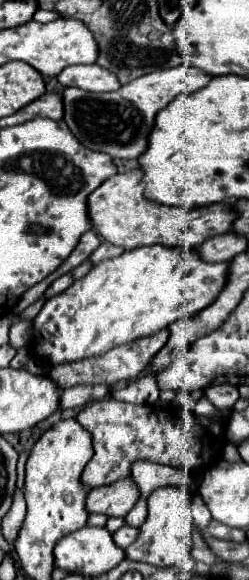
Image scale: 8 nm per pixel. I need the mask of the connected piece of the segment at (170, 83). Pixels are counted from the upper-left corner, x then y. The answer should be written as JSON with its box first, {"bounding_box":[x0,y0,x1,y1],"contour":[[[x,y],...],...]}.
{"bounding_box":[62,65,210,159],"contour":[[[180,65],[174,69],[160,69],[142,75],[112,93],[90,93],[78,87],[66,87],[62,89],[64,121],[84,147],[92,151],[104,151],[118,159],[136,159],[140,153],[144,153],[144,145],[148,143],[148,133],[152,131],[156,113],[174,101],[180,93],[198,91],[208,85],[208,81],[210,77],[204,71],[190,65]]]}

